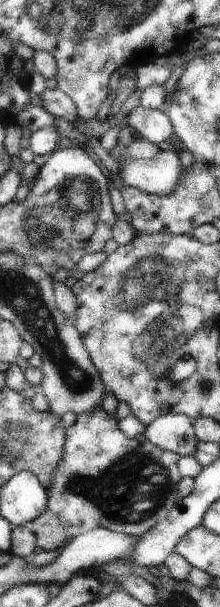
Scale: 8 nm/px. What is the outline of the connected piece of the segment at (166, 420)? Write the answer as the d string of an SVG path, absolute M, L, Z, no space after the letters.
M170 412L149 423L144 435L162 449L182 455L193 455L199 440L194 433L193 419L180 412Z

